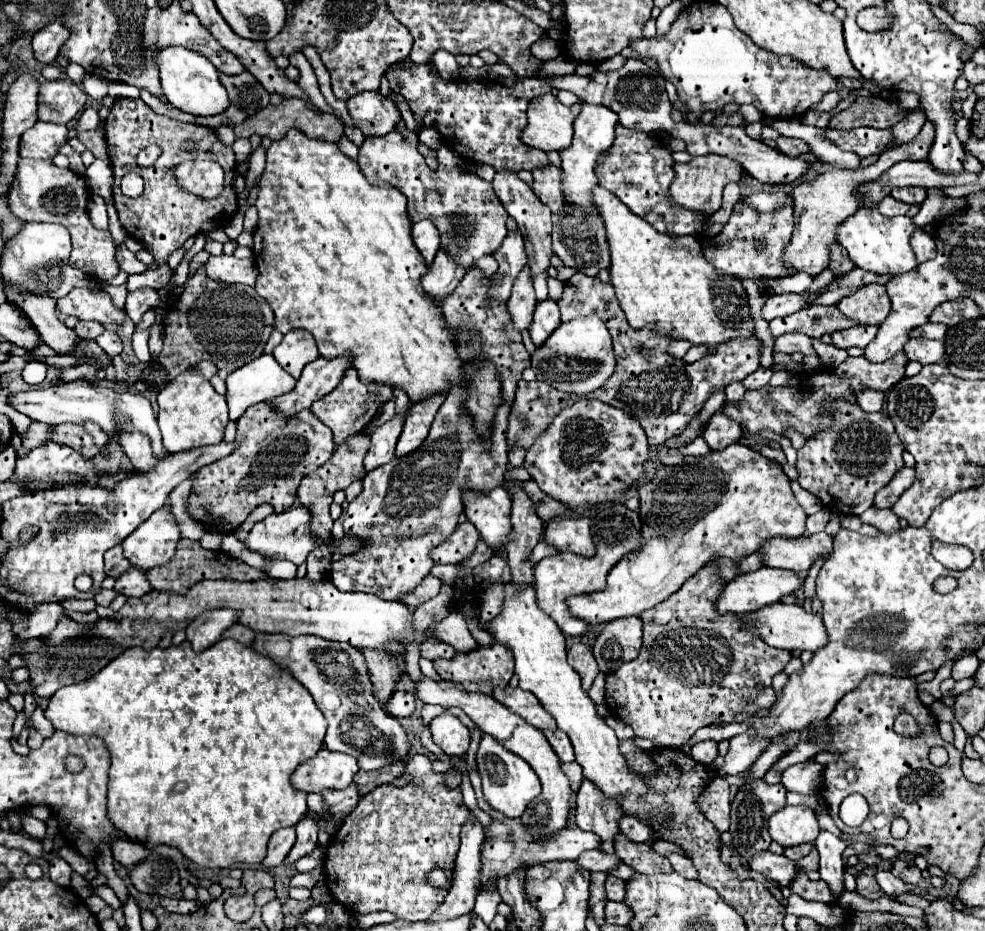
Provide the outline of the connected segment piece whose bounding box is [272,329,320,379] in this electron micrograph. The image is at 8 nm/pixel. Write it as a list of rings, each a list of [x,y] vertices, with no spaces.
[[[292,329],[290,333],[286,333],[282,343],[274,349],[272,355],[276,357],[280,367],[284,371],[288,371],[294,379],[300,377],[304,365],[308,365],[320,357],[314,337],[308,335],[308,331],[304,331],[304,329]]]

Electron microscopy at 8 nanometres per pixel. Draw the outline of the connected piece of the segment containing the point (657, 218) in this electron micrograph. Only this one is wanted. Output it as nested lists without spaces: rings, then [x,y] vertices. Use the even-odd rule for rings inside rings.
[[[618,123],[616,139],[612,147],[604,151],[604,155],[600,155],[596,165],[596,175],[604,189],[612,191],[634,215],[644,217],[656,231],[672,233],[672,235],[700,233],[702,227],[706,225],[706,217],[700,213],[690,213],[670,203],[668,187],[674,179],[672,165],[674,165],[672,151],[664,143],[660,143],[654,135],[628,131]]]

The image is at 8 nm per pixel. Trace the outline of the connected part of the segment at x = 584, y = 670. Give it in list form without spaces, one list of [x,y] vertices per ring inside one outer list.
[[[576,643],[568,649],[568,663],[578,671],[578,675],[582,677],[582,689],[588,691],[596,679],[596,675],[600,673],[598,671],[598,665],[596,665],[596,659],[590,651],[588,645],[584,643]]]

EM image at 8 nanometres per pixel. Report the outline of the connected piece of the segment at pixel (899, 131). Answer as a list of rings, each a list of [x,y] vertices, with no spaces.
[[[920,109],[916,111],[910,111],[900,123],[896,123],[890,131],[892,131],[892,147],[898,147],[898,145],[904,145],[908,143],[910,139],[914,139],[918,135],[918,131],[922,129],[924,125],[924,113]]]

